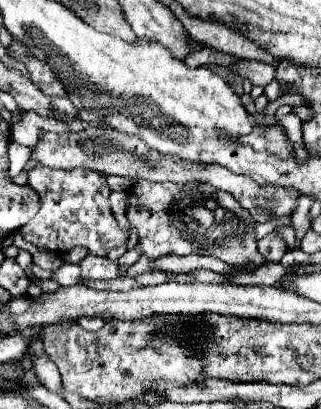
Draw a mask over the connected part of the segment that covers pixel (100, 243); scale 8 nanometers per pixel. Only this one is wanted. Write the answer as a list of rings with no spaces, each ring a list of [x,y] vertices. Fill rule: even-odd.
[[[35,166],[27,172],[27,186],[37,190],[37,196],[41,198],[41,210],[31,224],[23,226],[25,238],[35,246],[61,254],[75,246],[85,246],[93,256],[107,256],[111,248],[123,246],[127,242],[127,232],[117,226],[111,212],[111,188],[105,180],[105,174],[85,168],[53,170]]]

